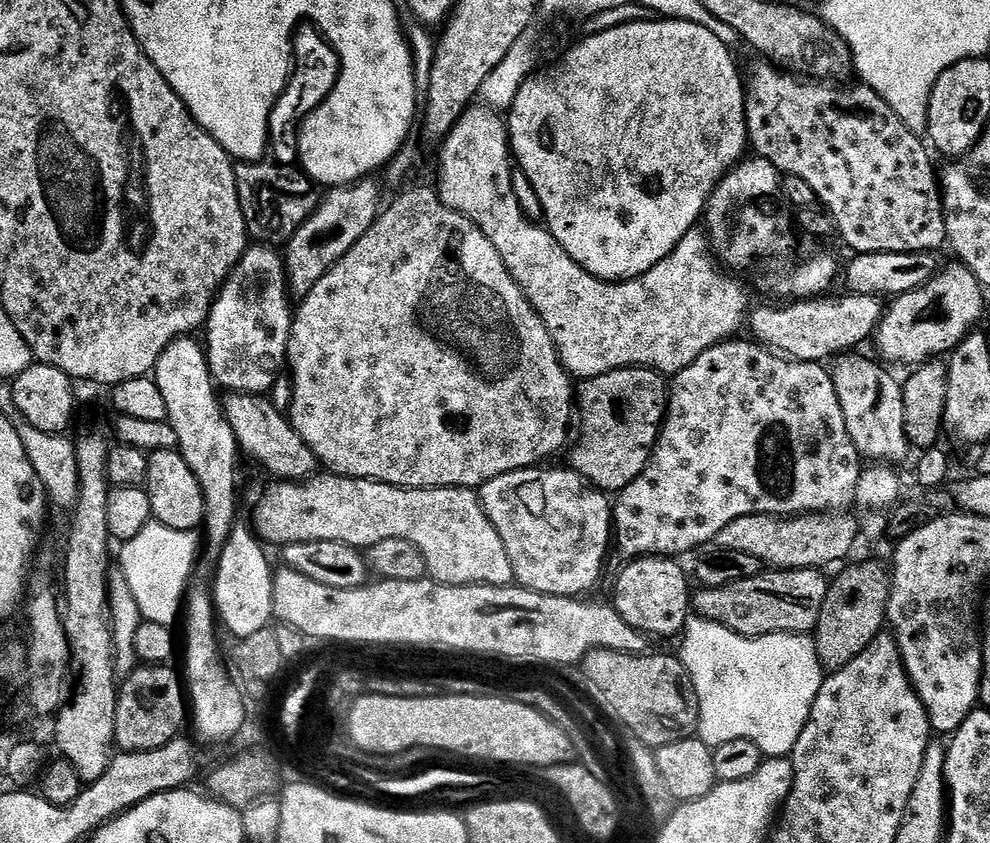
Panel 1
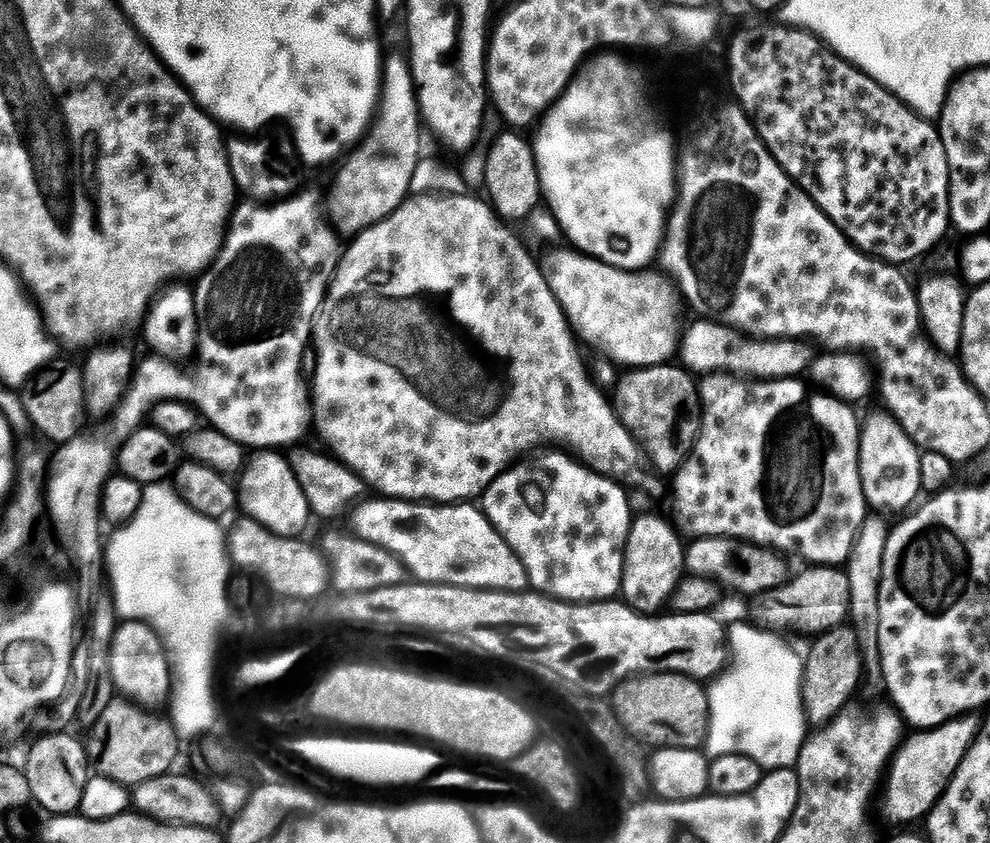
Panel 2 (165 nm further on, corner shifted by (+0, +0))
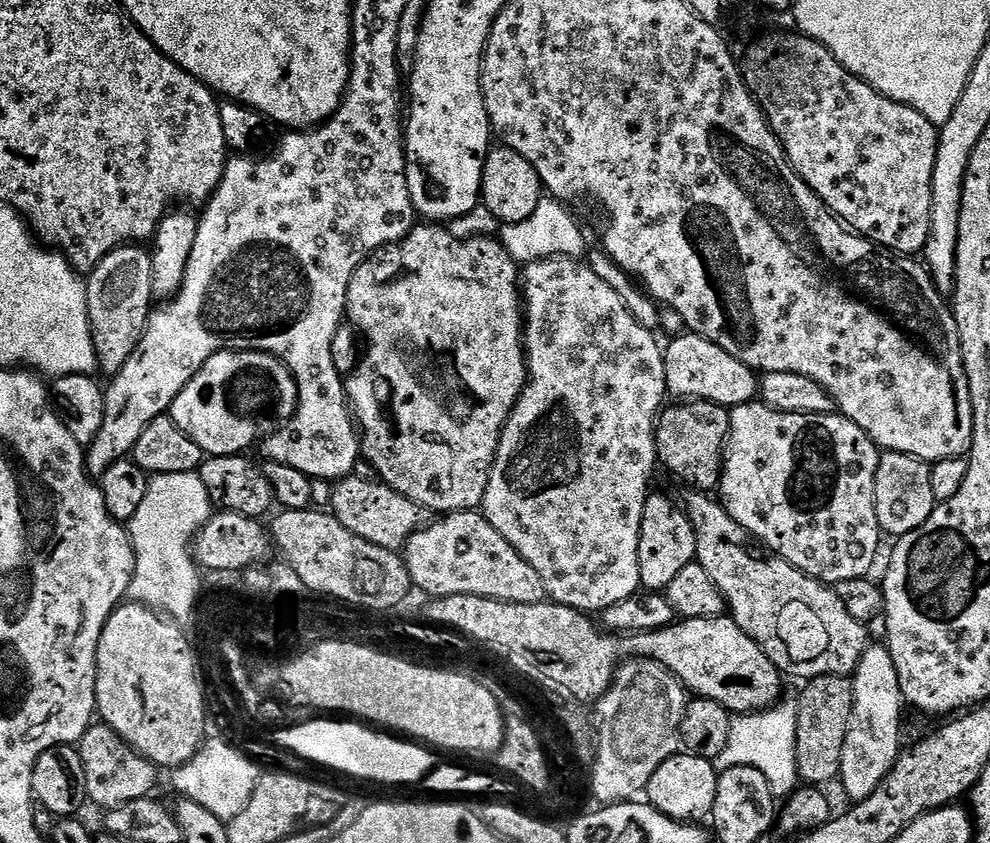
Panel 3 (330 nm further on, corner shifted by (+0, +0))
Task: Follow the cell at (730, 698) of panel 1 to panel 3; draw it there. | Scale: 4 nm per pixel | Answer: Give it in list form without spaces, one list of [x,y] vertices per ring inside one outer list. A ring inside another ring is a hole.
[[[777,703],[763,712],[740,714],[730,726],[730,742],[714,761],[717,773],[734,766],[754,766],[770,782],[770,790],[778,798],[791,797],[801,783],[796,765],[796,704]]]

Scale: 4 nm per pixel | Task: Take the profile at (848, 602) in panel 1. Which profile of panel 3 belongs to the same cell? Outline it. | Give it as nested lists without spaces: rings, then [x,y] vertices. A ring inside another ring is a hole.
[[[816,676],[803,685],[804,693],[796,704],[796,765],[801,781],[808,786],[825,786],[840,775],[842,748],[846,741],[846,732],[854,710],[854,690],[852,680],[846,676]]]

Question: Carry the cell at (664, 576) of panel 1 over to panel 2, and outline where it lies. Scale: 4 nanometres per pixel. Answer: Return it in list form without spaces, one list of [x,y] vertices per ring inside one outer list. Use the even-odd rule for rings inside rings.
[[[637,515],[632,521],[632,529],[626,542],[624,573],[620,587],[622,600],[643,616],[663,613],[669,607],[672,595],[686,572],[685,541],[681,533],[667,519],[665,520],[660,516]]]

